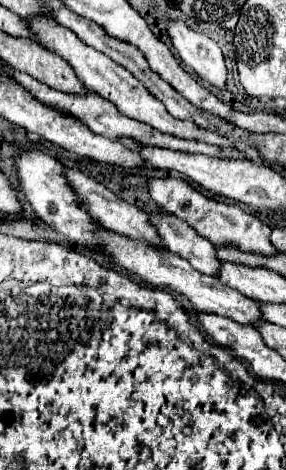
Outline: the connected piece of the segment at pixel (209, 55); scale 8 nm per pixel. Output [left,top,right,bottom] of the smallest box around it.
[167,22,227,90]

